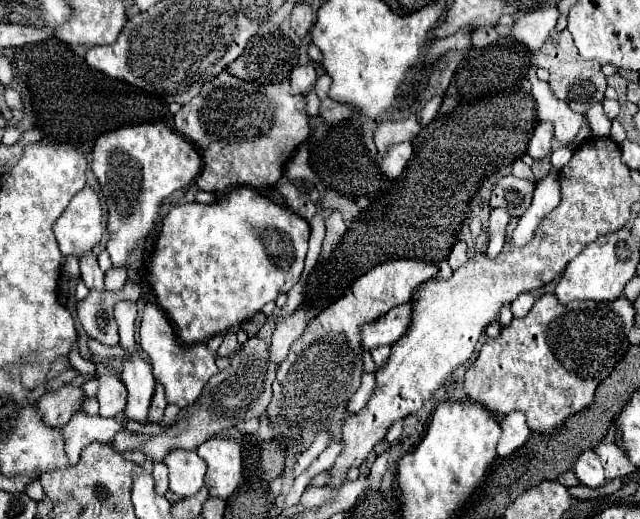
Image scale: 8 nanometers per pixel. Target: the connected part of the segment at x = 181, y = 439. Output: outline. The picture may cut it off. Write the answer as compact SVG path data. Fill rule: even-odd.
M258 335L248 337L248 341L240 347L240 365L234 375L230 375L224 383L220 383L214 391L210 391L198 405L198 409L192 409L184 419L182 425L172 425L166 433L160 435L142 435L142 433L132 433L128 429L122 429L114 441L110 443L114 451L124 453L124 451L142 451L146 459L164 459L164 453L182 447L182 449L196 449L200 443L210 439L212 435L224 433L226 429L234 427L240 421L260 417L270 399L272 399L272 381L276 375L276 365L270 361L270 345L260 339Z

